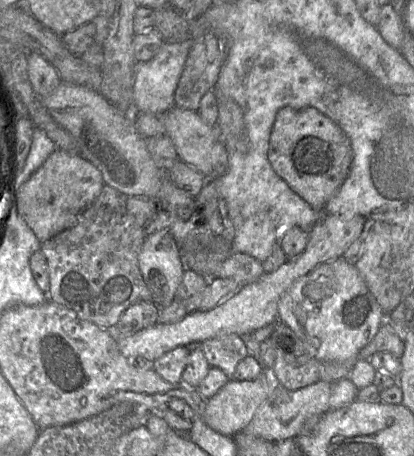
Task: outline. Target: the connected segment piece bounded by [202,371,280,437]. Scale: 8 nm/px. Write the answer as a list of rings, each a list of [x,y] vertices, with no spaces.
[[[264,371],[254,380],[237,381],[231,378],[225,386],[206,401],[202,420],[216,432],[234,437],[250,423],[259,406],[278,387],[280,387],[279,382],[269,371]]]

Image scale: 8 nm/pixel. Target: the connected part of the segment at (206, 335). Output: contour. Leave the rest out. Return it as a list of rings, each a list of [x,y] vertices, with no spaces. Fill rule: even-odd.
[[[325,213],[323,217],[308,231],[308,243],[305,250],[296,257],[289,258],[276,271],[264,274],[258,280],[242,285],[234,294],[209,310],[197,310],[188,313],[176,323],[157,323],[151,327],[140,330],[125,337],[119,337],[117,344],[120,352],[126,358],[142,356],[150,362],[154,362],[167,352],[179,346],[194,347],[205,340],[226,335],[236,334],[239,336],[252,335],[256,330],[265,326],[273,326],[279,321],[278,302],[287,289],[299,278],[305,276],[319,265],[335,260],[343,256],[348,246],[359,237],[363,239],[363,230],[367,229],[365,217],[361,215],[334,215]]]

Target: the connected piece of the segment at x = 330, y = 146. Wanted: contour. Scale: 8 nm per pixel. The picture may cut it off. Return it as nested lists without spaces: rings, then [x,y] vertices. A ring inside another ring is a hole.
[[[314,107],[278,110],[271,131],[268,159],[277,175],[317,210],[336,193],[347,178],[353,161],[349,137],[341,127]]]

